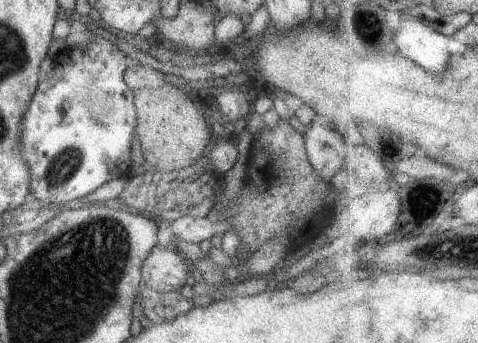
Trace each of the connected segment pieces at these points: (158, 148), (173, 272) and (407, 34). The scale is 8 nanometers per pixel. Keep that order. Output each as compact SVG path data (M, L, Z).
M166 83L155 89L133 89L132 96L136 113L134 134L140 143L142 156L148 164L155 170L167 172L186 168L201 158L201 152L212 133L207 128L201 112L185 95L184 88Z
M155 244L140 267L140 282L144 288L159 293L179 290L185 284L190 264L174 250Z
M409 13L403 14L401 26L399 30L395 30L393 39L395 44L401 48L403 56L415 60L417 64L425 66L431 72L445 70L443 66L447 66L447 60L451 56L450 41L443 34L423 24L419 18L410 16Z

